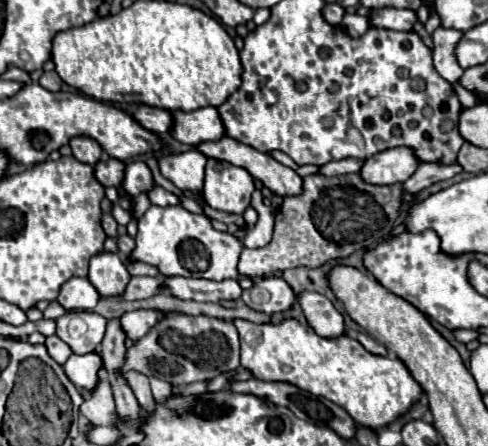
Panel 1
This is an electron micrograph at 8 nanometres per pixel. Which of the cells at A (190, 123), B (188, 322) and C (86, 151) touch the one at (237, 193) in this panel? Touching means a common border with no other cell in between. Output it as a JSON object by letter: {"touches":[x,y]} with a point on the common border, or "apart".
{"A":"apart","B":"apart","C":"apart"}

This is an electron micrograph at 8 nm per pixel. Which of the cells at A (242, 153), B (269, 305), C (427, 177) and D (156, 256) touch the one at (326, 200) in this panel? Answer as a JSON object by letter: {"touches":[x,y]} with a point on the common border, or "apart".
{"A":{"touches":[297,193]},"B":{"touches":[267,276]},"C":{"touches":[405,191]},"D":{"touches":[238,262]}}

